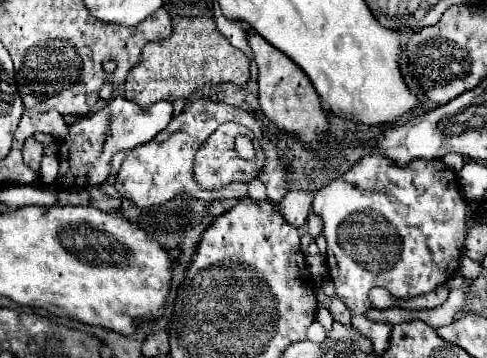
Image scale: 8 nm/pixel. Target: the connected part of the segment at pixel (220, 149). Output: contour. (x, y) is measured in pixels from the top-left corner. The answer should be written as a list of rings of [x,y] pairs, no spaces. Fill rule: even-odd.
[[[224,123],[220,125],[206,141],[200,147],[196,159],[194,159],[194,179],[196,183],[202,187],[202,189],[208,189],[208,191],[214,191],[214,189],[222,189],[230,183],[248,183],[252,179],[256,179],[260,175],[260,169],[264,167],[264,161],[266,161],[266,153],[258,141],[258,137],[244,125],[238,125],[238,123]],[[236,135],[246,135],[252,139],[252,143],[256,145],[258,149],[258,159],[256,161],[244,161],[236,155],[236,149],[234,149],[234,137]]]

